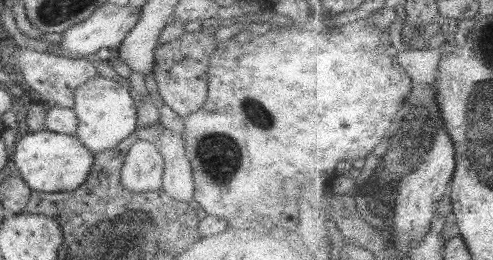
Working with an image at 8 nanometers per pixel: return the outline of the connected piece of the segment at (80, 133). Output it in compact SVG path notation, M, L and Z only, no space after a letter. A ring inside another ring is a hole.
M100 74L75 89L73 110L78 119L78 128L74 134L94 155L115 147L123 139L132 136L138 121L138 109L129 90L113 79Z

